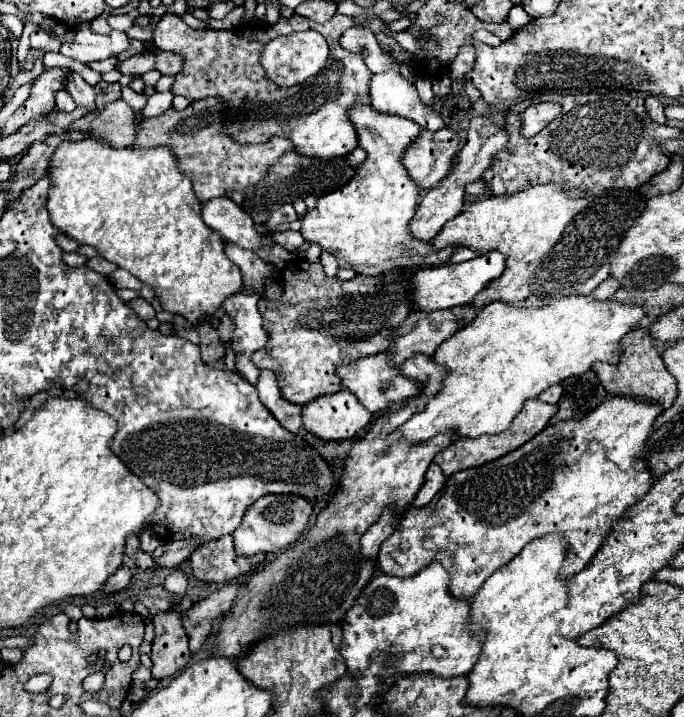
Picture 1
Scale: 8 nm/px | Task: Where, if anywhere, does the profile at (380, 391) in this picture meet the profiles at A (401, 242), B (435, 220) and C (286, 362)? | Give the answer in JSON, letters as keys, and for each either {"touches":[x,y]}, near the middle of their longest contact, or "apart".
{"A":"apart","B":"apart","C":{"touches":[354,361]}}

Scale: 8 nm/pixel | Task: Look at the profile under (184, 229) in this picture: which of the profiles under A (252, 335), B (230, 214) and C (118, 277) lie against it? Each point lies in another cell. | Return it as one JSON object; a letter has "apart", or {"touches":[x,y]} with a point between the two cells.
{"A":{"touches":[231,295]},"B":{"touches":[209,226]},"C":{"touches":[131,273]}}

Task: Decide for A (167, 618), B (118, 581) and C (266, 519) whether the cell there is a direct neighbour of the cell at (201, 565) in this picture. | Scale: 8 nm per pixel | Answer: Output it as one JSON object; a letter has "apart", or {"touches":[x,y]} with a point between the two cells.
{"A":"apart","B":"apart","C":{"touches":[245,555]}}

